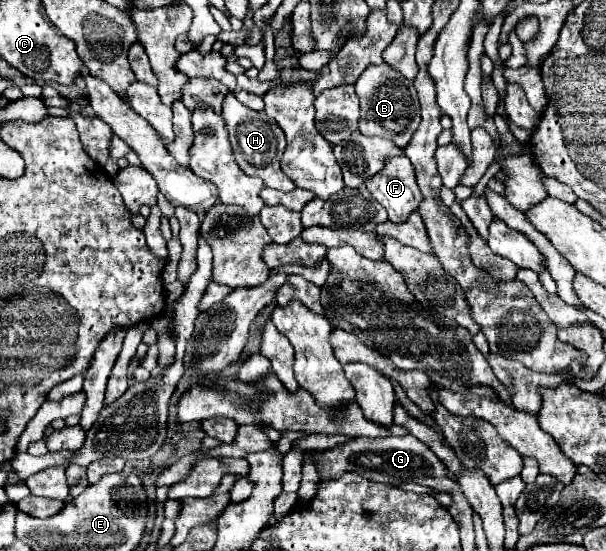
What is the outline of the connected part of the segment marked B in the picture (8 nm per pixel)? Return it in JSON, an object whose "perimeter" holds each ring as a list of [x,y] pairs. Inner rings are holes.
{"perimeter":[[[388,63],[370,65],[354,83],[356,95],[360,97],[360,133],[362,135],[378,135],[394,141],[400,149],[408,145],[418,123],[420,123],[420,101],[412,93],[412,81],[402,77]]]}

